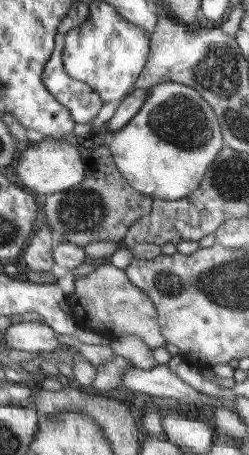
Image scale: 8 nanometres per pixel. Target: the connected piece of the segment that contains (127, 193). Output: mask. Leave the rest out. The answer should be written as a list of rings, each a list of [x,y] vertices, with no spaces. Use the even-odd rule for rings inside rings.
[[[106,146],[86,153],[86,176],[82,183],[68,191],[46,195],[44,216],[48,227],[64,235],[64,240],[83,247],[90,242],[120,243],[127,237],[132,224],[152,212],[154,199],[132,188],[119,171],[111,149]]]

